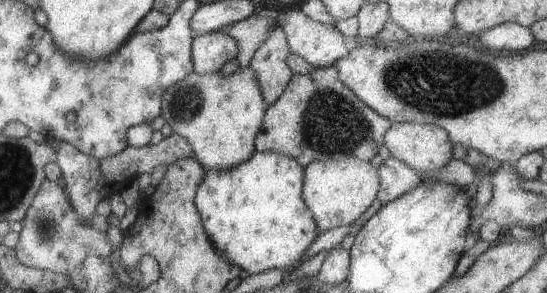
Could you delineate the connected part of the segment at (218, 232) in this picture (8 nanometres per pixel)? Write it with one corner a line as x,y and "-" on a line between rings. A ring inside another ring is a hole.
252,152
252,155
244,160
242,163
236,164
231,168
227,169
207,169
203,173
201,182
197,185
194,194
194,205
201,217
205,234
208,236
208,240
212,243
215,251
220,254
229,263
236,264
243,274
252,275
255,273
265,272
272,268
278,268
279,270
289,269
290,272
302,262
302,256
304,255
305,249
312,243
312,240
319,234
316,229
315,221
309,212
309,209
305,206
302,199
302,184
303,184
303,167
290,156
275,152

